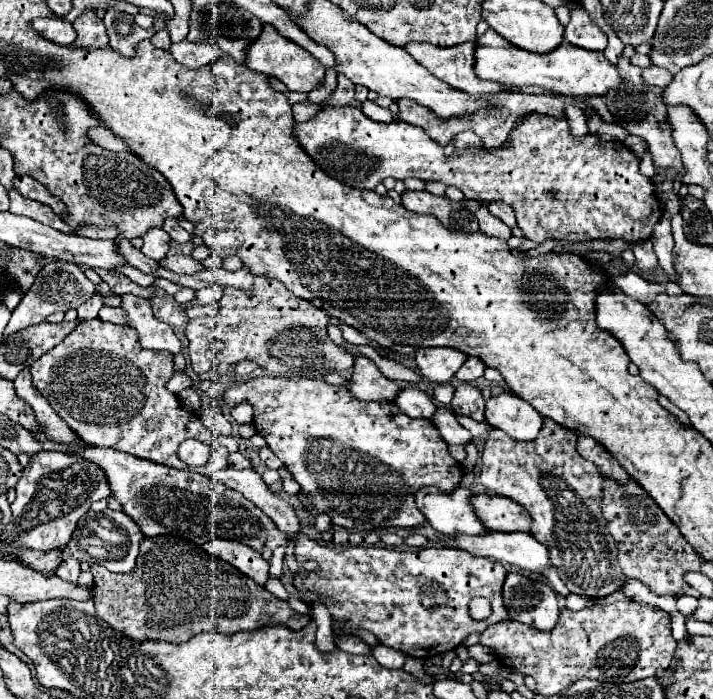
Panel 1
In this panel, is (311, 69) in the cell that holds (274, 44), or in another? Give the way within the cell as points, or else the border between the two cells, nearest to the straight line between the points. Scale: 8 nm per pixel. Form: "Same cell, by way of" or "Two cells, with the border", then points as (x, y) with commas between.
Same cell, by way of (298, 59)

